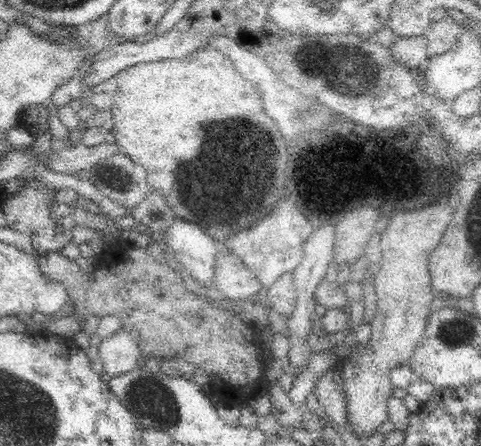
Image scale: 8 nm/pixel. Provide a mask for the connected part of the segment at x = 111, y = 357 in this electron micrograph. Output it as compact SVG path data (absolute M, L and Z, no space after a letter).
M122 332L102 342L100 359L104 365L103 376L107 379L131 372L143 362L139 343Z

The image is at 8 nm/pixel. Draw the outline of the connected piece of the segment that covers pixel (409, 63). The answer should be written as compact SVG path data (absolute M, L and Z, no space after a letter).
M394 37L390 52L397 64L406 66L414 72L428 62L431 55L427 52L427 37Z

